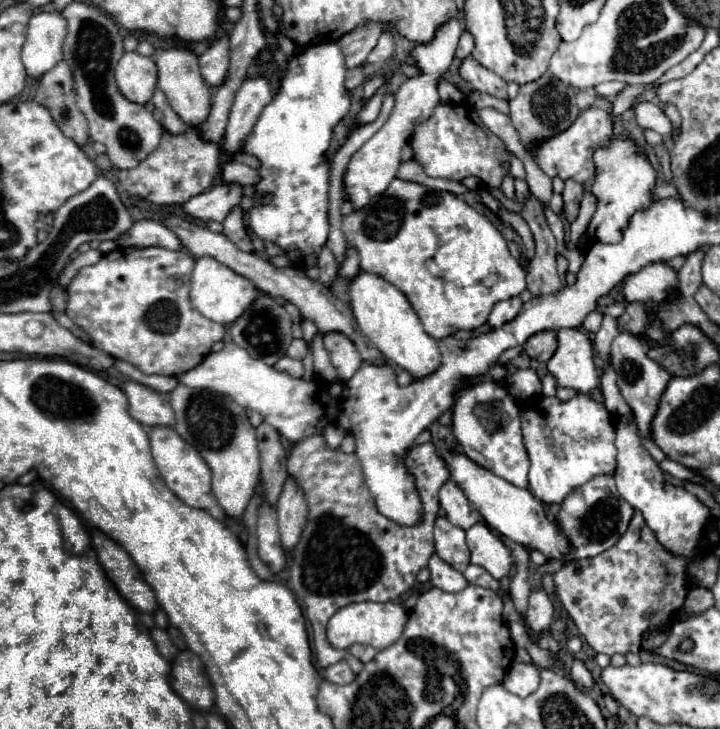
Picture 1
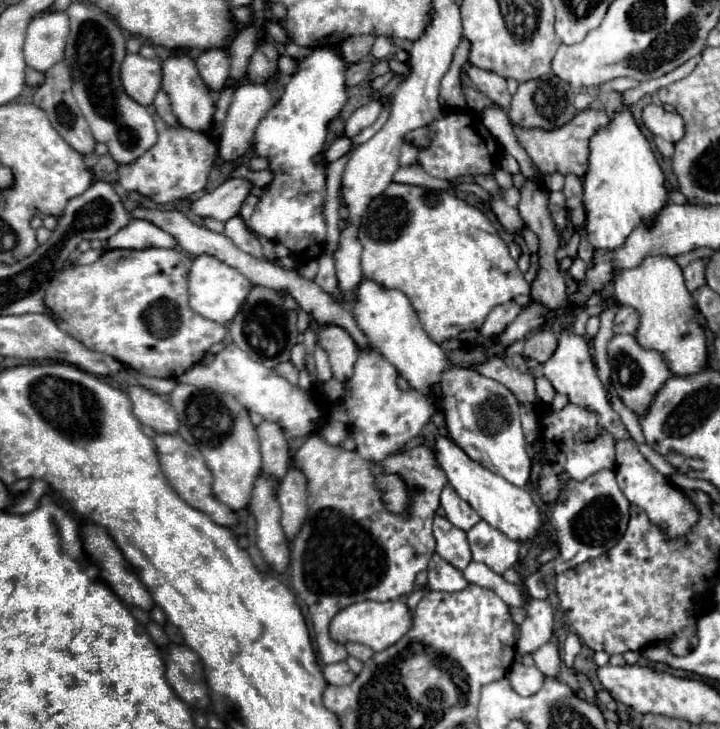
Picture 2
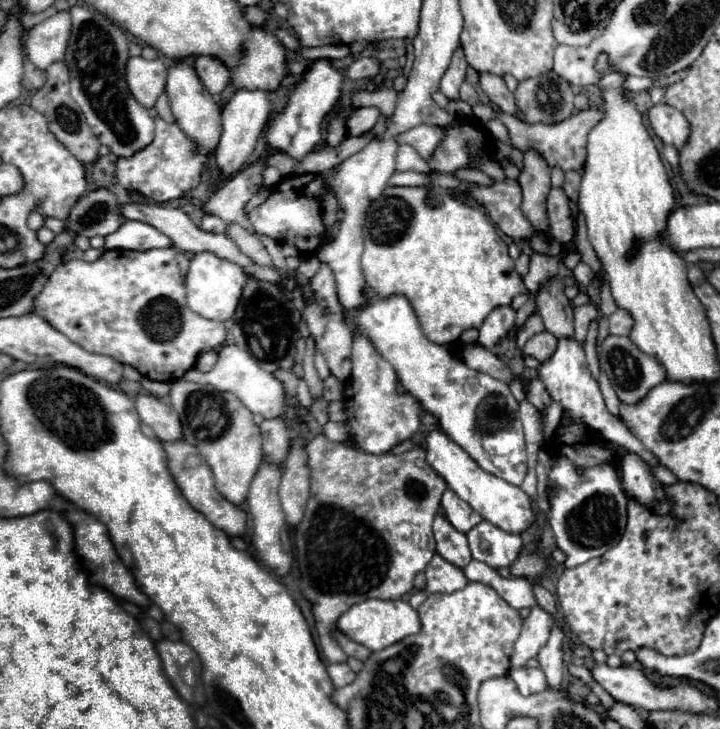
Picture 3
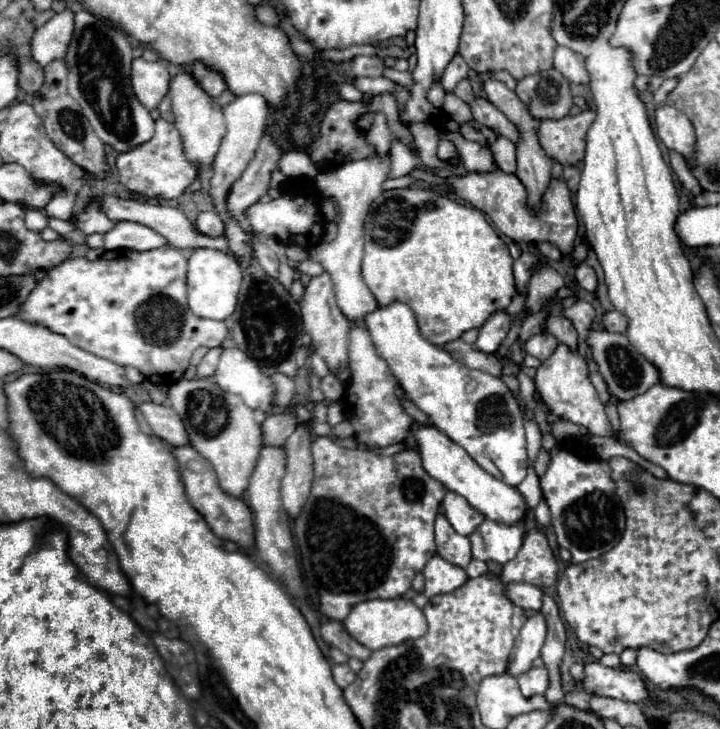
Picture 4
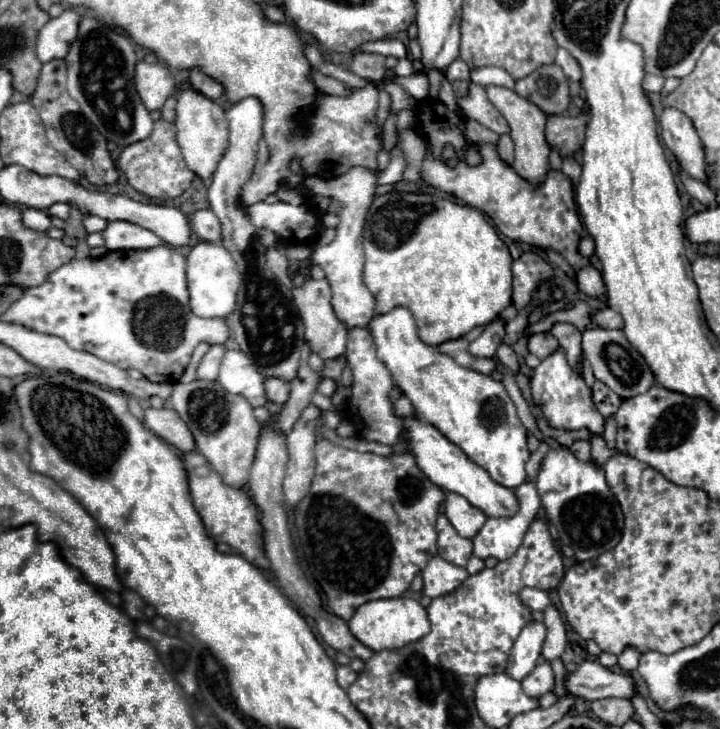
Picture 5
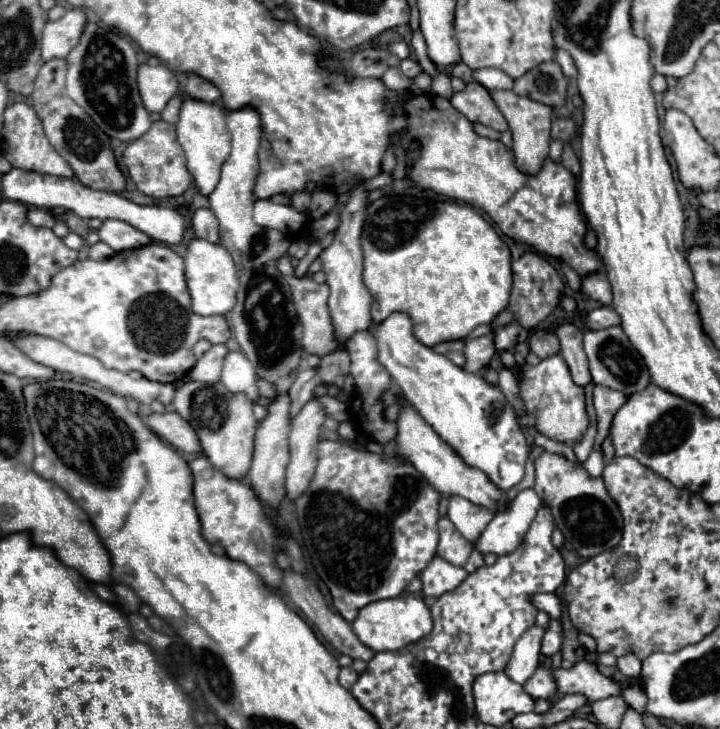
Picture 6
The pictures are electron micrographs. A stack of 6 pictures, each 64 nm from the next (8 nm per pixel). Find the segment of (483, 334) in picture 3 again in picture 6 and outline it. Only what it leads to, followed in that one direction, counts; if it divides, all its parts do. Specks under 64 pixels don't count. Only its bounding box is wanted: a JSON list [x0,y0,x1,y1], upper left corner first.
[464,334,494,372]

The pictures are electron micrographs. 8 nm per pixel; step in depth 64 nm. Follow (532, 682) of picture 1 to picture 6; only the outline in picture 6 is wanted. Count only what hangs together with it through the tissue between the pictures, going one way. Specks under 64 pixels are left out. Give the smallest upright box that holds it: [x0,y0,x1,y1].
[524,666,556,700]

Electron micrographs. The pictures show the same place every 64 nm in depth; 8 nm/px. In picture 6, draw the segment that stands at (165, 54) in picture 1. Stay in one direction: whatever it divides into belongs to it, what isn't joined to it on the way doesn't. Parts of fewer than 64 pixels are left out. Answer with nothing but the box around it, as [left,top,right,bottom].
[176,100,230,196]

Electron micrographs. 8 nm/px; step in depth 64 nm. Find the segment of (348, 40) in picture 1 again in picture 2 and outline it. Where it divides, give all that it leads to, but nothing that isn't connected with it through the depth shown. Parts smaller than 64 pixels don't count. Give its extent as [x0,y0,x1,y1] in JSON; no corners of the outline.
[340,36,374,64]

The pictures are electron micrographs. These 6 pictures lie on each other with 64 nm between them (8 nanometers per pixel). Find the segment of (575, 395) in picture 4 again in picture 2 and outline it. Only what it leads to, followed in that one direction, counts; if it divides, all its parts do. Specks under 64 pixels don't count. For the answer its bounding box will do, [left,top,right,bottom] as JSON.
[542,330,676,476]

